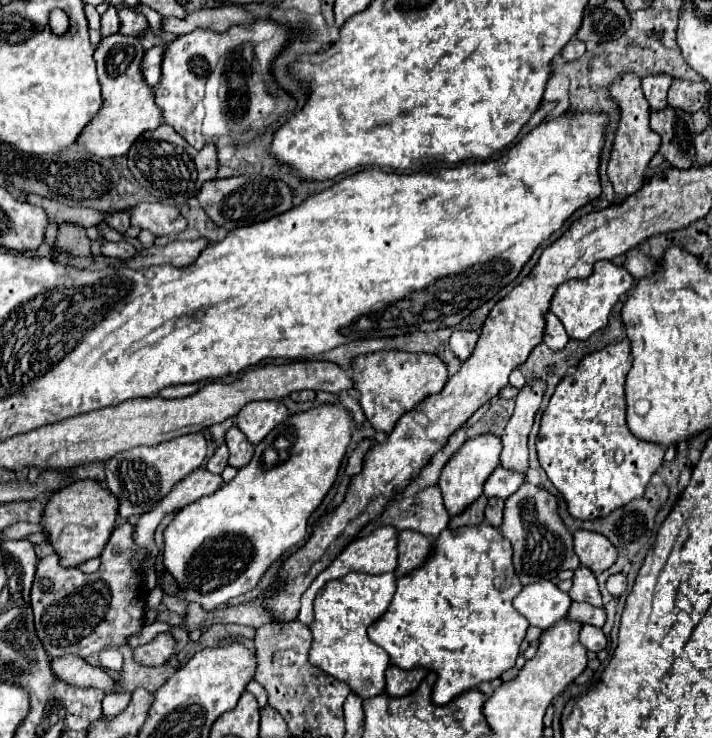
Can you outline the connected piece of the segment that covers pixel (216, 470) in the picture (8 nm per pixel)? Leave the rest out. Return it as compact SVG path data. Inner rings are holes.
M223 444L223 446L219 446L219 448L215 450L215 454L209 458L207 470L213 472L213 474L221 474L223 468L227 466L227 460L229 460L229 452L227 452L227 446Z

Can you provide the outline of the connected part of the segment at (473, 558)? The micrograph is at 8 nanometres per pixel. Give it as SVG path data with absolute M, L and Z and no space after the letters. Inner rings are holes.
M481 522L481 524L477 524L477 526L463 526L463 528L455 528L455 530L449 530L449 528L447 528L447 530L443 530L441 536L435 540L433 550L431 550L431 556L429 556L419 568L415 568L413 572L409 572L409 574L405 574L405 576L401 576L401 578L397 580L397 592L395 592L395 596L393 596L393 600L391 600L389 610L383 614L381 620L377 620L377 622L369 628L369 638L371 638L371 642L375 642L377 646L381 646L381 648L391 656L391 662L393 662L395 666L399 666L399 668L403 668L403 670L411 670L411 668L415 668L415 666L425 666L425 668L437 672L437 682L435 682L435 686L433 686L433 702L435 702L435 704L443 706L443 704L451 702L455 696L459 696L459 694L475 688L475 686L481 684L481 682L495 680L495 678L499 678L505 670L509 670L509 668L515 666L515 660L517 660L517 656L519 656L519 646L521 646L521 642L525 640L525 632L527 632L529 624L527 624L527 620L525 620L523 616L519 616L519 612L515 612L515 608L513 608L513 604L511 604L513 598L515 598L515 596L521 592L521 588L523 588L523 586L519 584L519 578L515 576L511 558L513 558L511 542L501 536L499 528L495 528L495 526L491 526L491 524L487 524L487 522Z

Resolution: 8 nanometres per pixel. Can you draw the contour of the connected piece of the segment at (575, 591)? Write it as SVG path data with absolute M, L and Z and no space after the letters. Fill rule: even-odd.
M579 566L575 570L569 596L575 602L587 602L591 606L601 606L601 592L599 592L599 586L597 586L597 578L589 568Z

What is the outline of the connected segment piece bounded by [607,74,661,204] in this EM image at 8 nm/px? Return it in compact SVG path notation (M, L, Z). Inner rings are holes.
M635 74L619 76L611 86L611 96L621 106L621 122L619 122L619 130L615 136L611 160L607 166L607 176L615 188L615 202L613 204L621 204L627 196L631 196L639 188L643 188L645 170L649 168L651 158L659 152L661 140L659 140L659 134L649 128L649 104L643 96L641 80Z

